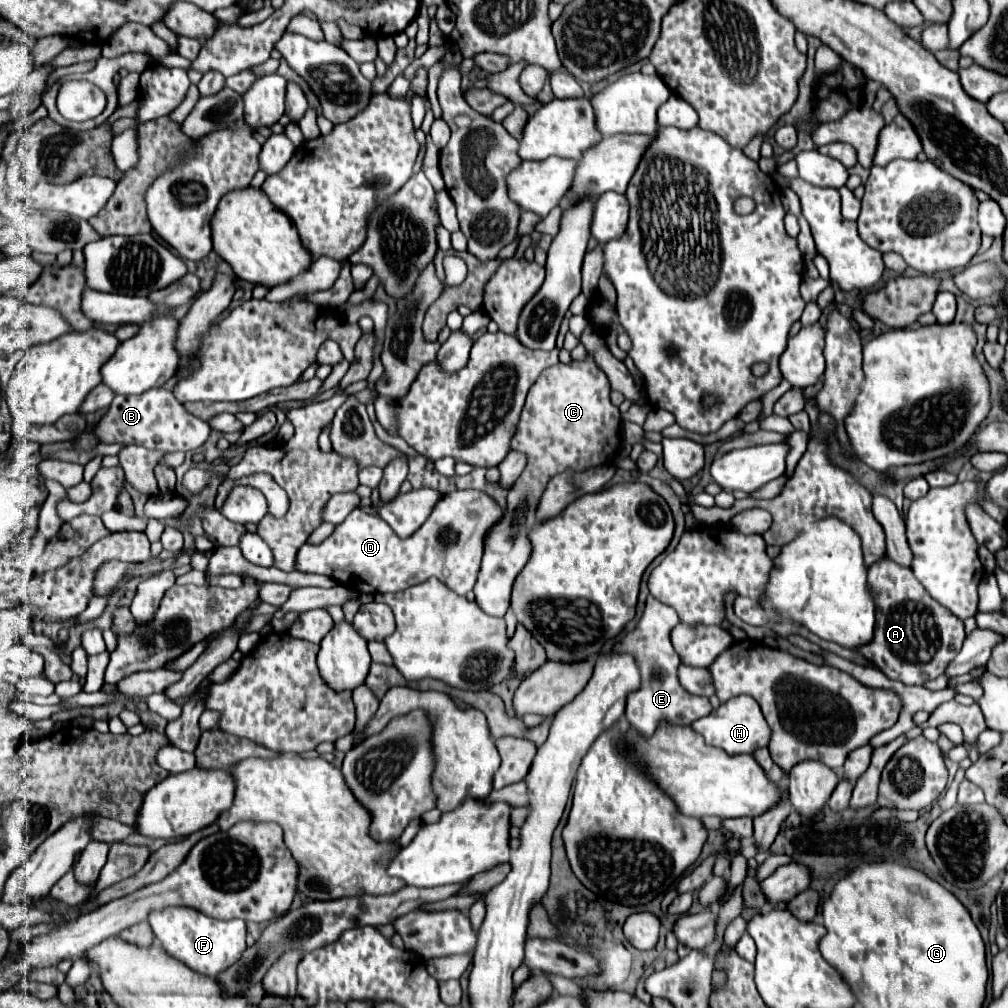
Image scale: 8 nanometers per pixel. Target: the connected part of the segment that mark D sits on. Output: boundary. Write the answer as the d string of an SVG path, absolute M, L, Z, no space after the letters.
M471 488L455 490L433 506L431 516L415 534L399 538L383 518L355 508L319 546L305 544L299 550L297 570L325 574L337 584L365 594L401 592L435 576L447 588L465 596L477 582L485 536L503 514L503 508L489 494Z

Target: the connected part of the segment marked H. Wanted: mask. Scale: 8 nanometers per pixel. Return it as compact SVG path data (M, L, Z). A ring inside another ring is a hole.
M737 696L721 704L709 716L703 716L691 724L691 728L705 738L705 744L725 750L727 754L753 754L755 748L767 746L769 726L761 714L759 704L751 696Z

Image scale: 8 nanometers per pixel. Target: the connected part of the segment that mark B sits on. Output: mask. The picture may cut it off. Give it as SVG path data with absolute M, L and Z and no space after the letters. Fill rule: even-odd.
M163 388L147 390L139 396L117 396L113 398L107 414L99 420L99 432L103 432L103 442L113 444L137 444L151 450L165 450L165 452L191 452L201 448L209 434L211 426L193 414L189 414L183 404L177 402L173 392Z

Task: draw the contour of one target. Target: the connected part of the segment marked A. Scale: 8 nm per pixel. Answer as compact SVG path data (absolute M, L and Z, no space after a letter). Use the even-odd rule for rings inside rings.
M889 556L877 560L869 568L869 584L877 588L877 622L875 634L869 644L853 648L865 660L869 660L877 670L881 670L887 678L899 680L903 684L923 686L929 680L945 674L949 662L957 656L965 628L963 622L947 612L947 608L935 604L931 596L927 596L925 588L915 580L913 572Z

